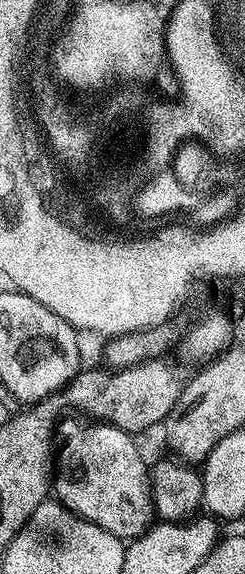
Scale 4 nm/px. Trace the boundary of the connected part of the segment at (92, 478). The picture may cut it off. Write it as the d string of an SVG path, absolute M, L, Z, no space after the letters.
M90 425L79 439L61 448L56 459L52 491L57 502L81 519L108 529L118 539L138 539L156 519L152 475L138 452L135 436L109 425Z

